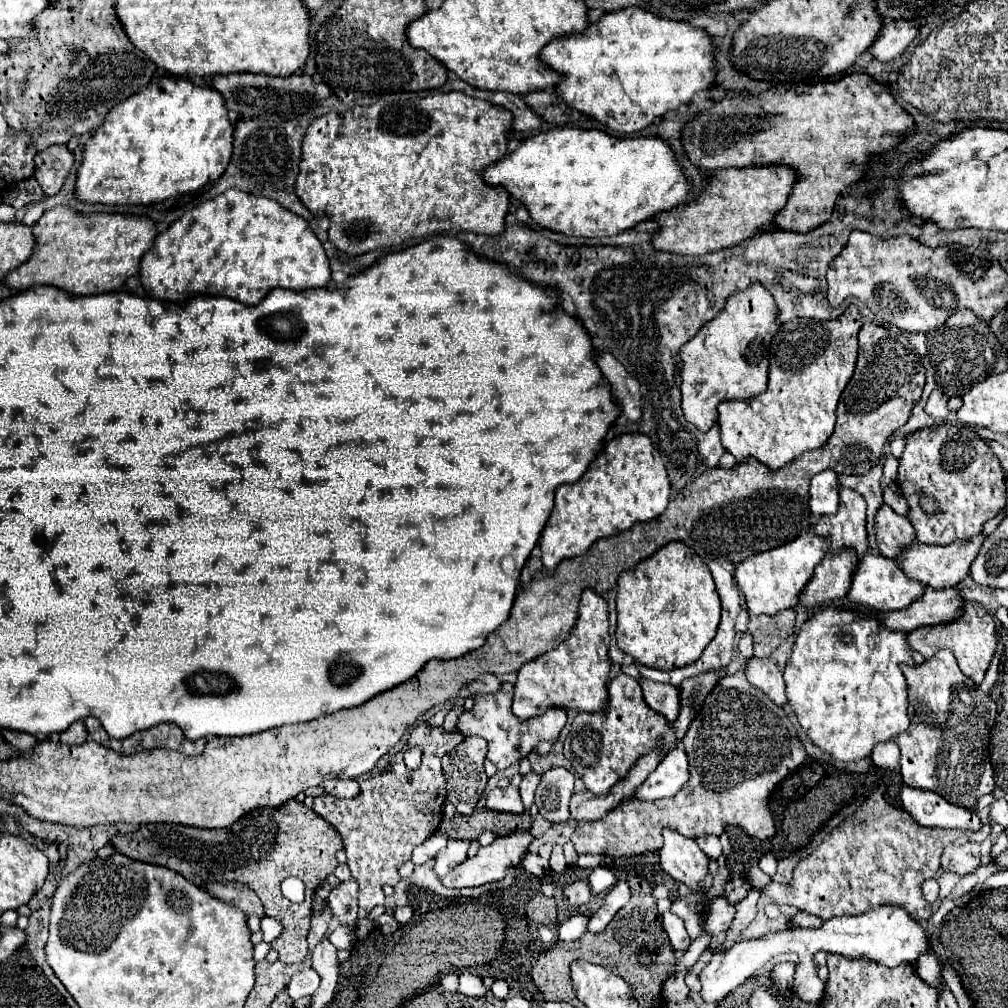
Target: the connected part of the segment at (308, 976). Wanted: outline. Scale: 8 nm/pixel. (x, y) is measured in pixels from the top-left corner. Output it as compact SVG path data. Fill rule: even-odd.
M302 970L302 972L296 972L292 978L290 978L290 984L286 986L288 990L288 996L293 1000L300 998L301 995L310 995L316 988L318 988L318 982L320 982L320 976L316 970Z

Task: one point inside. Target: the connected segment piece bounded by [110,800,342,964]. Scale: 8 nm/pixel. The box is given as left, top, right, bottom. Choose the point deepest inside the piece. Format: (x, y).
(265, 846)

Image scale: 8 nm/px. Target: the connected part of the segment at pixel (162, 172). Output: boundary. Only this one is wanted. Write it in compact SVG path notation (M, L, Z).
M162 76L162 78L154 78L146 88L142 88L142 92L136 92L134 96L126 98L122 104L116 104L112 108L112 112L106 116L104 124L98 128L98 132L94 132L94 136L86 142L84 146L84 162L78 168L78 180L76 180L76 194L82 202L86 204L152 204L152 202L160 202L166 198L174 198L178 194L186 194L186 192L196 192L200 190L204 184L216 182L218 176L222 176L222 172L226 170L226 164L230 162L230 152L232 152L232 142L234 142L234 124L228 118L228 108L226 104L222 104L222 96L218 96L218 92L214 92L214 88L210 86L198 86L186 78L178 78L178 76Z

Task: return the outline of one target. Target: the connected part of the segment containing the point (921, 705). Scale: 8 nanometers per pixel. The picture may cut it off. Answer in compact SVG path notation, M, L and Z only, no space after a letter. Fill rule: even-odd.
M944 648L922 664L902 664L902 670L908 682L908 716L912 724L894 740L900 746L900 774L904 784L936 792L952 804L972 808L980 796L990 794L994 790L994 772L988 754L990 728L994 726L996 716L994 700L986 692L982 692L980 686L976 686L966 674L962 674L952 652Z

